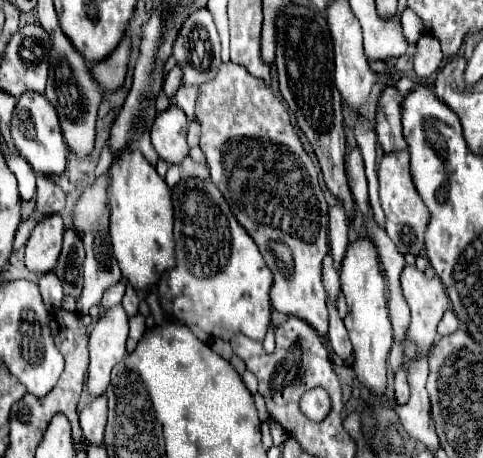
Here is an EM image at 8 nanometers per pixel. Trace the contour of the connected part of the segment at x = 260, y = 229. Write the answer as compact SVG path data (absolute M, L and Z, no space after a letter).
M227 62L221 64L211 82L201 86L195 118L201 122L201 150L211 170L211 182L221 190L239 224L257 242L269 270L273 272L275 282L271 288L271 306L287 316L305 320L317 330L317 334L325 336L329 312L321 266L325 254L329 254L327 202L319 186L317 168L295 134L285 104L269 86L265 86L265 82L261 82L261 78L251 76L243 66Z

